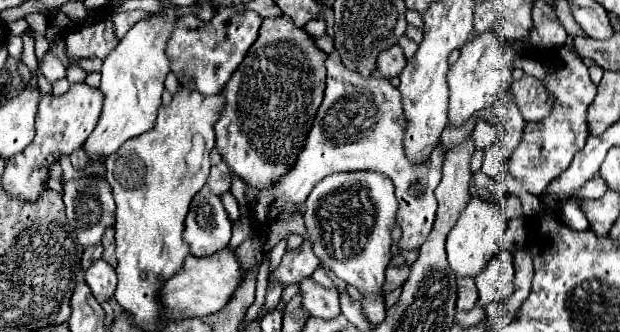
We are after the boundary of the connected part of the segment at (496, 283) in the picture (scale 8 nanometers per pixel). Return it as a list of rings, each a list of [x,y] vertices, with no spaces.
[[[502,250],[478,276],[478,306],[484,308],[492,302],[502,302],[514,292],[514,266],[512,266],[512,254],[508,250]]]

